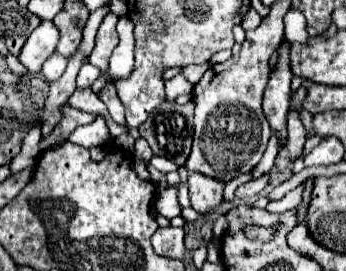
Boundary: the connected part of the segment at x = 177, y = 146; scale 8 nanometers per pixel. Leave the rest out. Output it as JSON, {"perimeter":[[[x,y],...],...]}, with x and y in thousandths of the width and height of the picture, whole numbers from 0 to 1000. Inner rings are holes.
{"perimeter":[[[468,376],[399,472],[399,487],[451,576],[491,583],[509,613],[526,613],[555,539],[555,421],[555,376],[532,391],[514,391],[509,376]]]}

